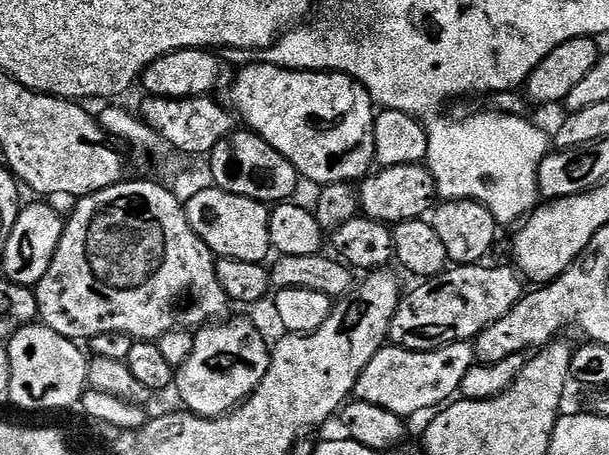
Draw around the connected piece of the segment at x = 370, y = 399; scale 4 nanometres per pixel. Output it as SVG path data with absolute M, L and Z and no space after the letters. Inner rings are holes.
M458 341L452 345L443 345L439 349L429 351L413 351L412 349L399 349L393 344L377 351L373 359L361 371L355 384L354 396L365 403L373 403L373 407L381 407L385 411L397 414L398 417L410 419L414 413L423 413L426 409L435 411L444 403L450 402L456 396L461 383L469 369L477 364L475 360L475 346L470 341Z

